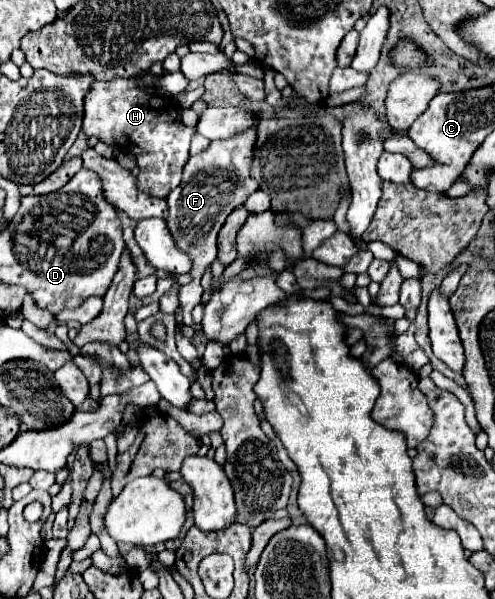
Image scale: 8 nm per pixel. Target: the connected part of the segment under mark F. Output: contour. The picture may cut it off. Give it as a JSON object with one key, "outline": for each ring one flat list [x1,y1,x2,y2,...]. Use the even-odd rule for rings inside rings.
{"outline":[[256,127,252,131,242,131,240,135,232,135,228,139,212,141,202,153,188,159,184,165,182,185,178,185,168,195,168,229,176,239,182,251,188,251,194,267,190,271,192,283,180,287,180,307,184,313,184,323,200,331,200,325,192,321,192,309,202,299,202,285,200,277,204,275,206,267,216,259,218,253,218,231,224,225,224,219,240,207,254,191,258,191,256,179,250,175,252,151,256,145]]}

